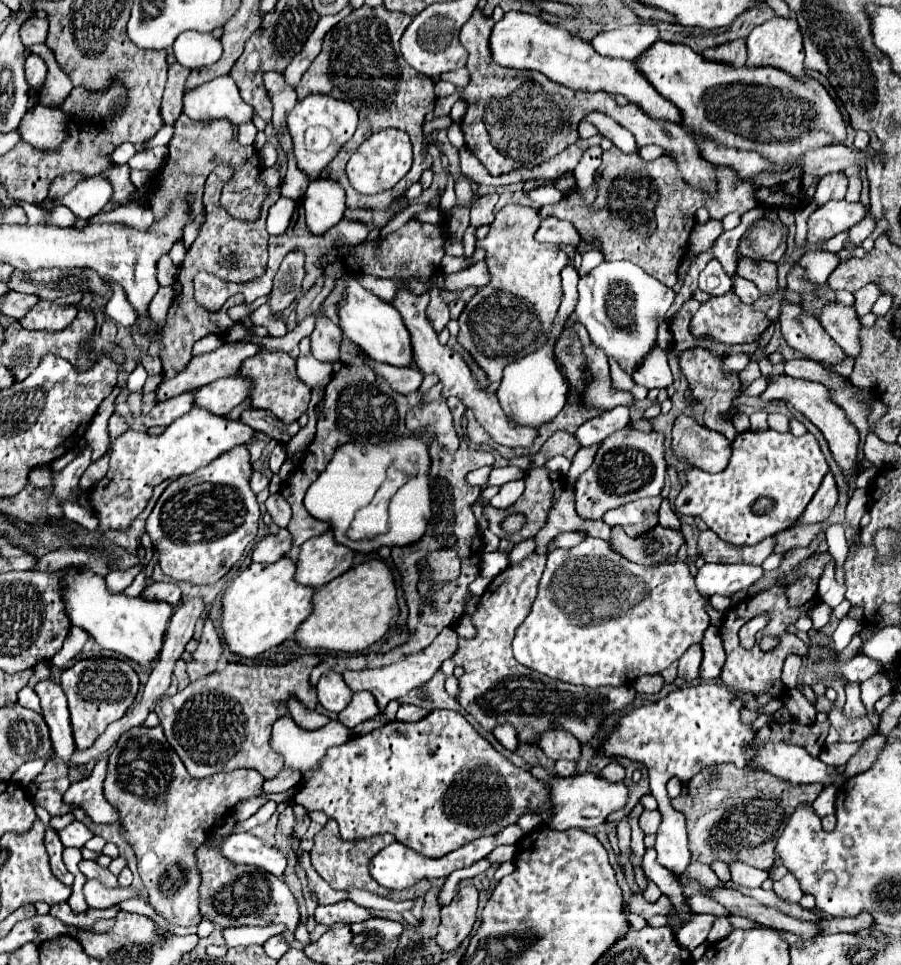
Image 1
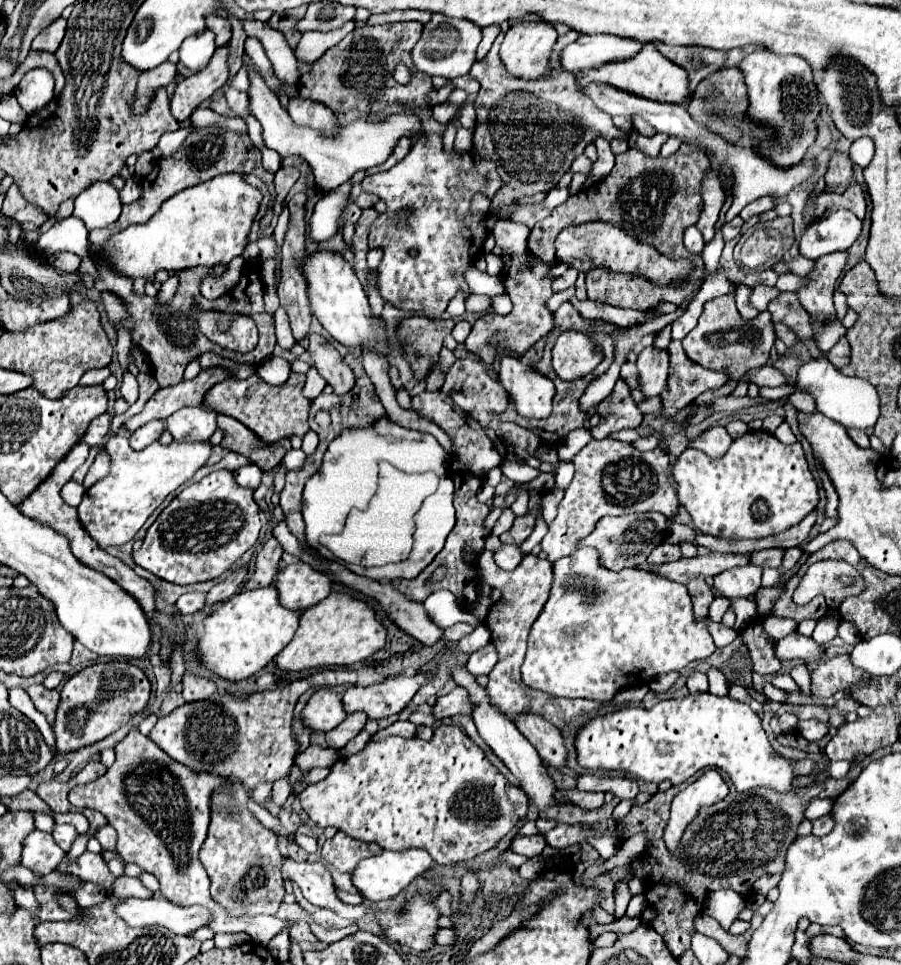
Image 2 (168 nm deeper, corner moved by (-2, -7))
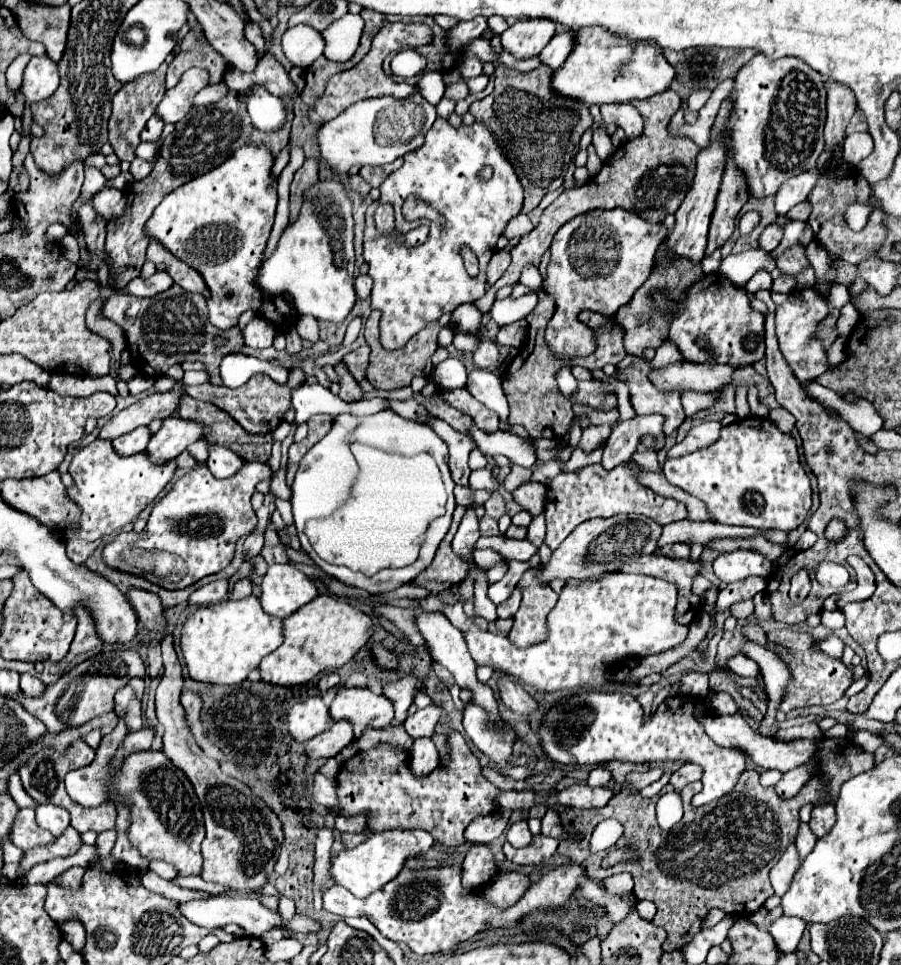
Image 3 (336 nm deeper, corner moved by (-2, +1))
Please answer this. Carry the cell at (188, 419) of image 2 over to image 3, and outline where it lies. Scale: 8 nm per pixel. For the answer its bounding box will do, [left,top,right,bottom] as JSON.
[145,417,201,465]

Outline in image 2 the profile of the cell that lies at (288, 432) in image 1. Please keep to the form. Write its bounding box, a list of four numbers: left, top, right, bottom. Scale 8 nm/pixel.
[219,417,291,471]

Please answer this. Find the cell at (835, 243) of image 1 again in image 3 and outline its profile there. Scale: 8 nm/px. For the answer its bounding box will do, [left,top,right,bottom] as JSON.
[719,249,776,289]

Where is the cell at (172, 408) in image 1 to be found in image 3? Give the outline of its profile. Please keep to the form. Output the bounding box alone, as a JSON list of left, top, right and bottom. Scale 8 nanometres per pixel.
[113,427,151,457]

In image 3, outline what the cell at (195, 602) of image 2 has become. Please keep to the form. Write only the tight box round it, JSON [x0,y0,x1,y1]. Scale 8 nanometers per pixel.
[189,579,229,605]

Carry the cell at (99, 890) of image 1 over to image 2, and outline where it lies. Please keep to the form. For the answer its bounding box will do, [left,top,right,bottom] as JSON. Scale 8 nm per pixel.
[115,897,211,935]

